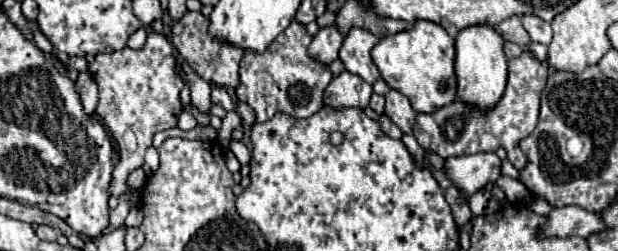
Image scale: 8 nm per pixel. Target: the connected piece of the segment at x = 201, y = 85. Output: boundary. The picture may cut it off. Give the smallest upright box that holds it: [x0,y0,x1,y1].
[179,58,211,114]

